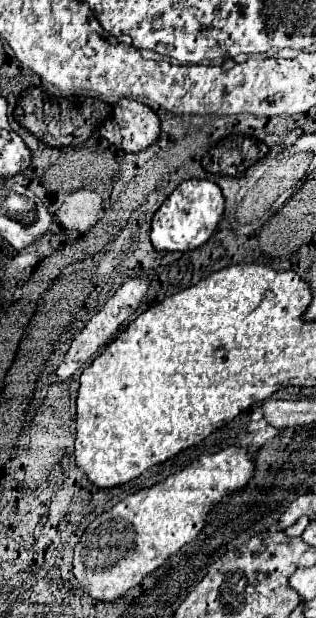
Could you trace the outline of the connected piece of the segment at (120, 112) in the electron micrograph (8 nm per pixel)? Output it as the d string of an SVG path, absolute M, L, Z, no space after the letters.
M121 99L113 107L113 119L101 125L101 135L125 153L139 153L159 141L161 121L151 107Z

